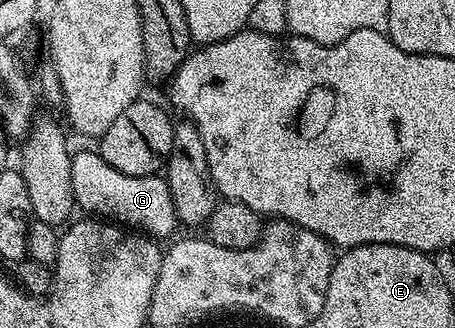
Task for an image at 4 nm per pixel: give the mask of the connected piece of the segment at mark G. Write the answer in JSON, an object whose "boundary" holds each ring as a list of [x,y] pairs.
{"boundary":[[[81,151],[71,161],[71,189],[73,201],[85,213],[92,213],[105,221],[136,229],[150,237],[169,235],[179,227],[175,205],[166,180],[160,174],[147,177],[131,177],[111,169],[107,161],[96,151]]]}

